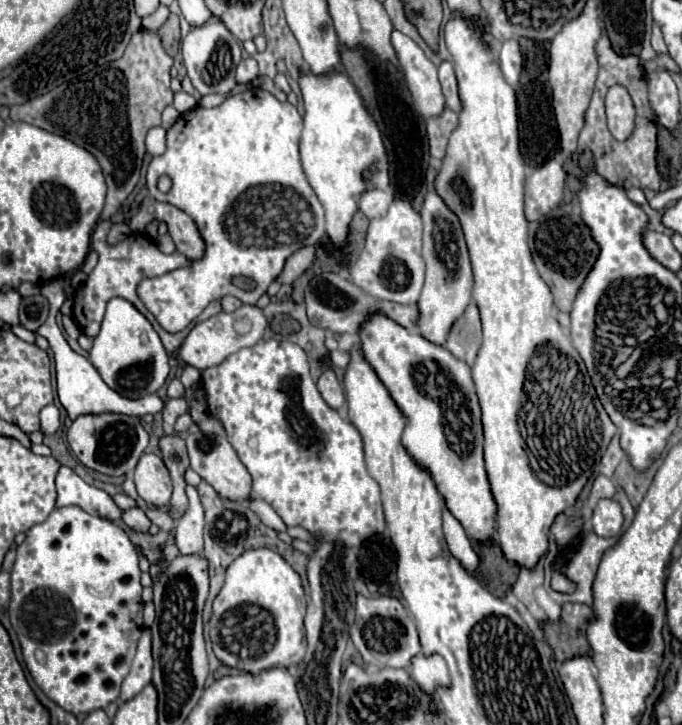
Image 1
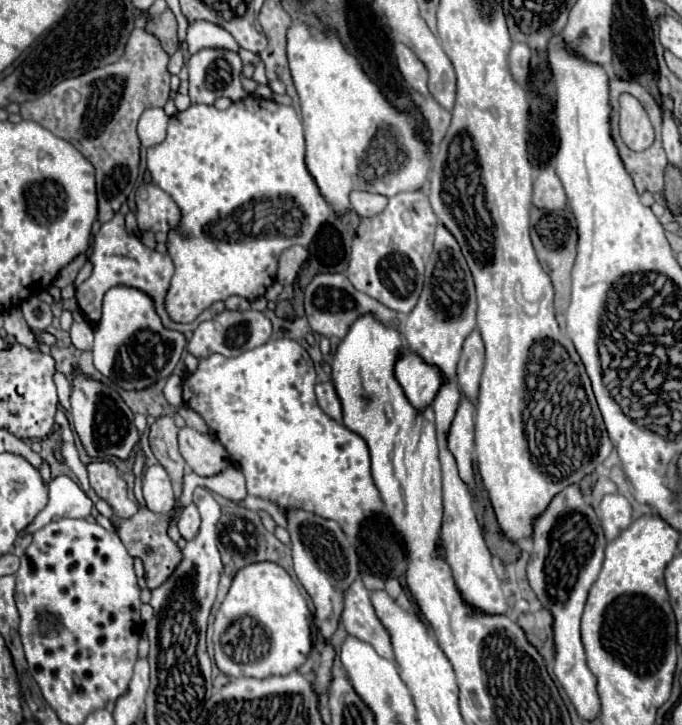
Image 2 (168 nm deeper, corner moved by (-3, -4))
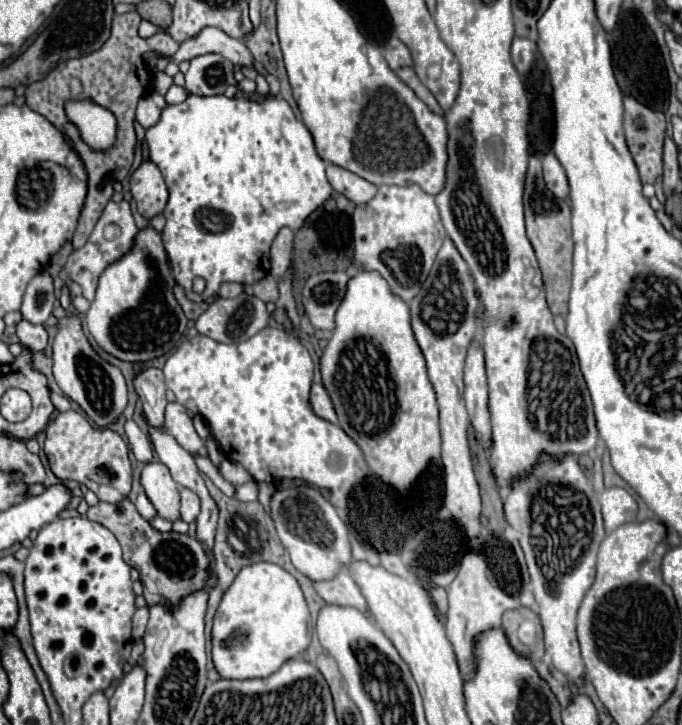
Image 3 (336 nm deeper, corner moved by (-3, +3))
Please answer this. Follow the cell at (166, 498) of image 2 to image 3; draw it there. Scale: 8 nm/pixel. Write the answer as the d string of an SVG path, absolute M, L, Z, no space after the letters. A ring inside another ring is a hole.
M159 460L145 464L141 470L141 486L157 510L157 516L171 522L179 520L179 490L169 468Z

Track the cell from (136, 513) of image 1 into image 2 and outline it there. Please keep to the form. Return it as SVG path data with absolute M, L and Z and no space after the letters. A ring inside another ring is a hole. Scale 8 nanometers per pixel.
M95 461L87 465L87 471L91 487L101 499L105 499L113 507L117 517L129 519L139 511L139 505L127 499L127 485L119 477L115 465L111 465L109 461Z

